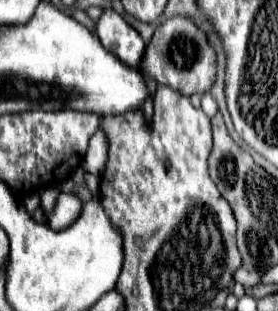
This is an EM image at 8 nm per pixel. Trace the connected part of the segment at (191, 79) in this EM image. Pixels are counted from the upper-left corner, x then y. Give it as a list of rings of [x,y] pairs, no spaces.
[[[172,16],[162,26],[158,26],[150,48],[146,48],[142,58],[142,72],[154,78],[158,84],[166,84],[186,96],[204,94],[212,88],[216,80],[216,52],[210,46],[206,34],[186,16]]]

